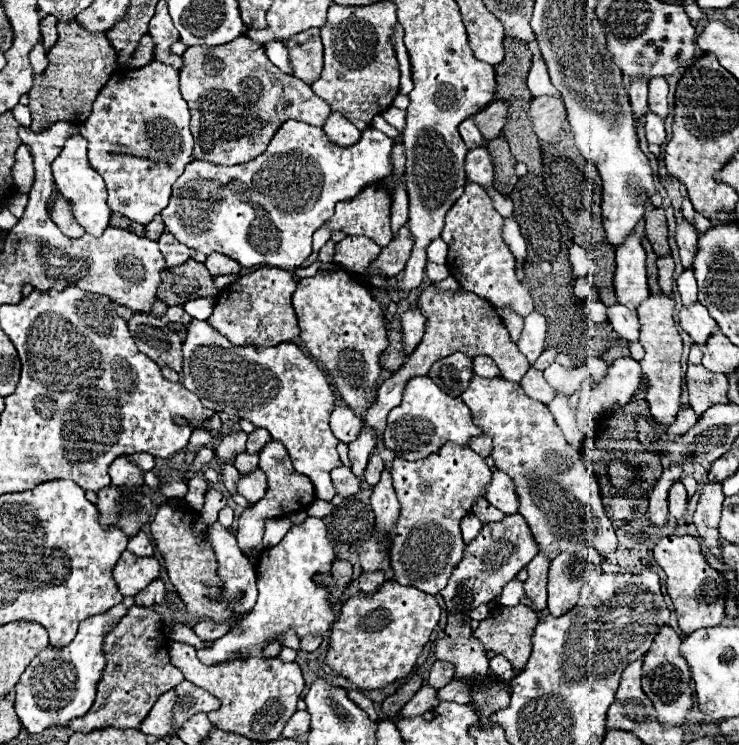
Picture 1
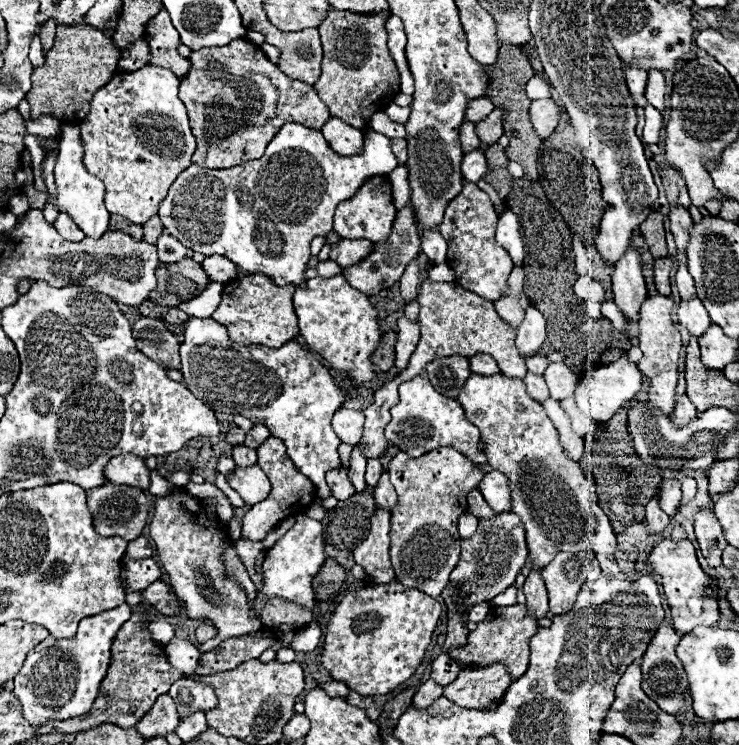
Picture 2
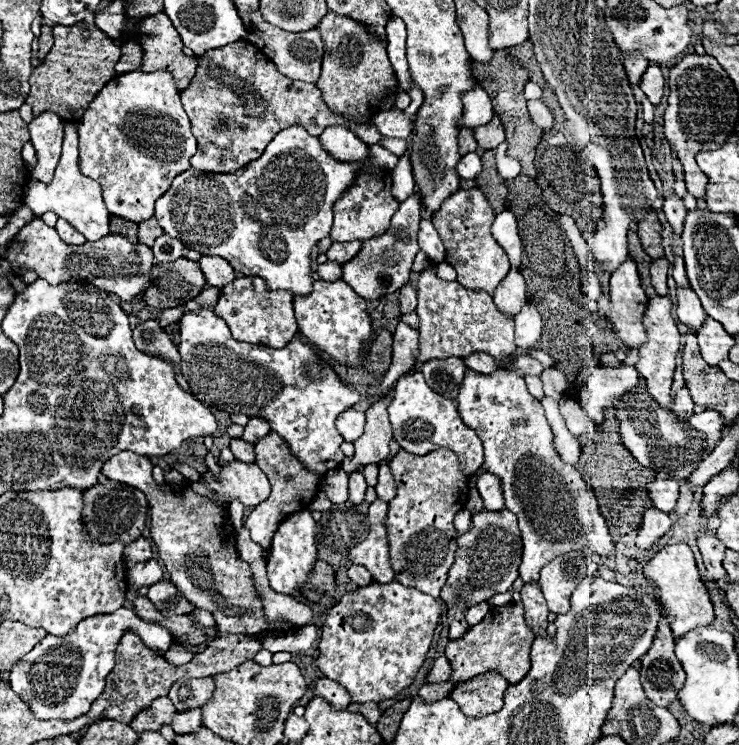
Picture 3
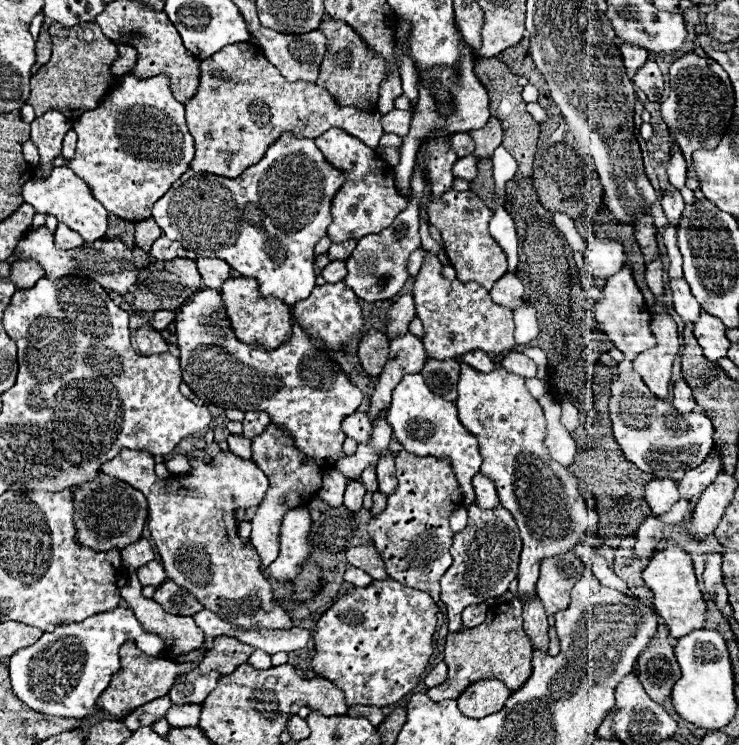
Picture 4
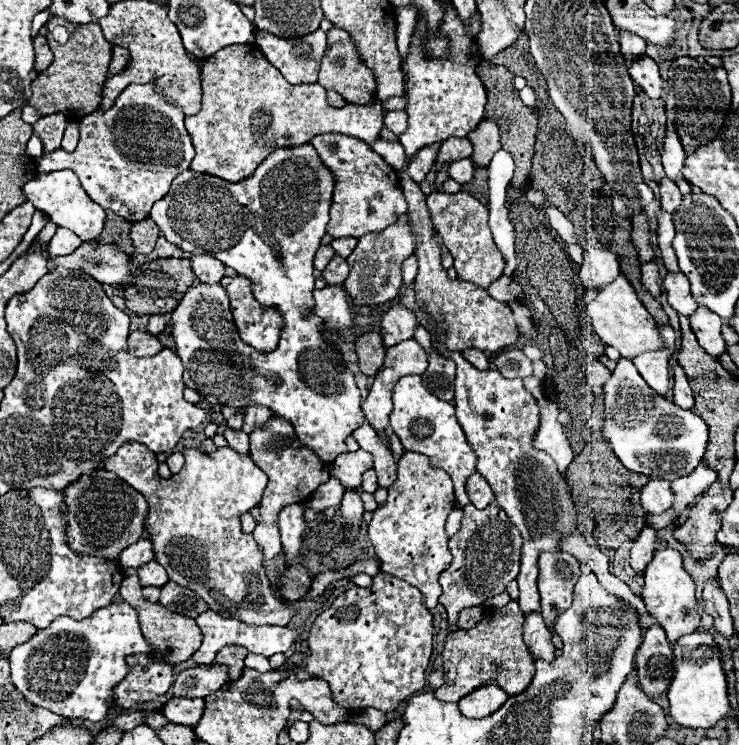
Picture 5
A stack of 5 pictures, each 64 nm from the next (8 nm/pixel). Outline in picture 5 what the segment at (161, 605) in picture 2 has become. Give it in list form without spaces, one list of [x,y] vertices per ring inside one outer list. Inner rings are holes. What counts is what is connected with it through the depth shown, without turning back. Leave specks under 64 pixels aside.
[[[168,582],[162,586],[158,602],[164,608],[168,608],[176,614],[190,616],[190,618],[196,618],[200,612],[208,610],[208,604],[200,596],[196,596],[192,590],[186,590],[174,582]]]

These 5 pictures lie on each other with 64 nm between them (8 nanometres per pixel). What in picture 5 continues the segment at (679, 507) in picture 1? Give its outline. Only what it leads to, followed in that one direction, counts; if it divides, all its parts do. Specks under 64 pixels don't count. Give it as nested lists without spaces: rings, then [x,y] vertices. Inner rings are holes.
[[[650,480],[644,488],[642,488],[642,506],[650,512],[650,514],[662,514],[666,512],[672,502],[674,502],[674,492],[670,488],[668,480]]]

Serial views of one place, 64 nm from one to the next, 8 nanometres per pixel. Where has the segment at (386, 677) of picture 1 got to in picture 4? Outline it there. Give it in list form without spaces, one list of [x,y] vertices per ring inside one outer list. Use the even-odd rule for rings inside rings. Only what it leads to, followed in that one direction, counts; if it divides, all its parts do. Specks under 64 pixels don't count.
[[[372,580],[366,588],[348,590],[332,608],[328,608],[316,624],[314,644],[316,656],[312,660],[314,672],[328,678],[346,696],[346,704],[362,706],[388,706],[404,698],[412,688],[418,686],[420,674],[424,672],[432,654],[432,634],[436,630],[438,604],[416,588],[404,586],[396,580]]]

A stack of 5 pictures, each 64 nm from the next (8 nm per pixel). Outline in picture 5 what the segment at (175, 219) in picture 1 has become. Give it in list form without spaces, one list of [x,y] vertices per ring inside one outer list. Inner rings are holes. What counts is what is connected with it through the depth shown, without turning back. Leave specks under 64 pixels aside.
[[[306,142],[302,146],[276,148],[274,152],[270,152],[266,160],[262,160],[262,164],[248,178],[240,180],[238,184],[230,184],[218,176],[186,170],[172,182],[170,192],[162,200],[158,200],[150,212],[152,222],[158,224],[166,240],[178,244],[184,252],[214,256],[222,260],[226,266],[232,266],[232,270],[236,270],[240,276],[250,278],[256,298],[262,300],[264,306],[276,306],[286,322],[278,348],[274,352],[262,352],[262,356],[251,356],[255,349],[241,340],[232,320],[230,302],[224,288],[220,284],[202,282],[189,288],[186,296],[178,302],[178,306],[172,312],[172,336],[176,342],[176,352],[184,364],[184,384],[196,390],[210,404],[240,410],[246,410],[254,404],[270,408],[276,416],[286,418],[294,426],[298,440],[310,450],[314,450],[314,454],[324,464],[332,464],[332,460],[338,454],[348,452],[344,440],[364,420],[364,414],[360,410],[360,390],[354,382],[352,372],[346,370],[340,352],[334,350],[328,338],[324,338],[320,326],[322,320],[318,320],[316,316],[306,318],[306,312],[310,312],[310,306],[314,306],[312,260],[322,236],[326,234],[334,184],[334,174],[322,164],[314,146]]]

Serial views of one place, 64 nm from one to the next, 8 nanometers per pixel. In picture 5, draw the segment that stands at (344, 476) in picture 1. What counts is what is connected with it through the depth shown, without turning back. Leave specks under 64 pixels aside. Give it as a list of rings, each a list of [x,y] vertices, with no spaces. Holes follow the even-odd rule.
[[[330,476],[330,480],[326,484],[322,484],[318,490],[312,492],[312,496],[306,500],[304,506],[312,508],[312,510],[316,510],[320,514],[330,506],[338,508],[340,502],[342,502],[342,494],[344,494],[342,484],[336,480],[336,476]]]

